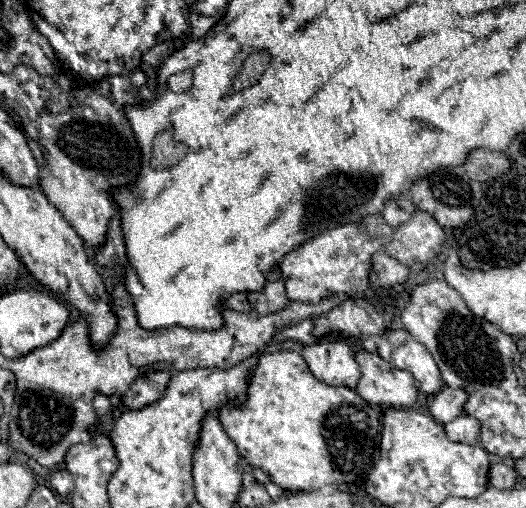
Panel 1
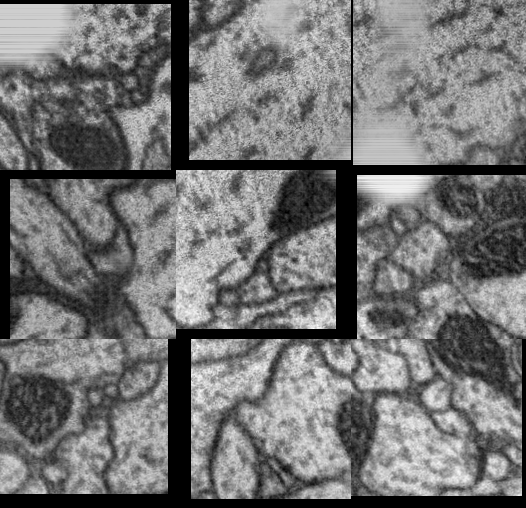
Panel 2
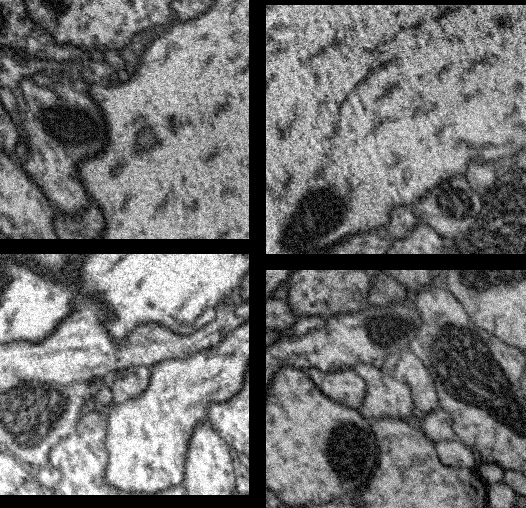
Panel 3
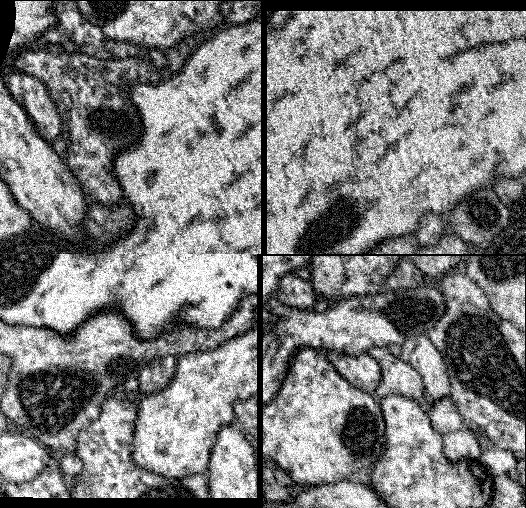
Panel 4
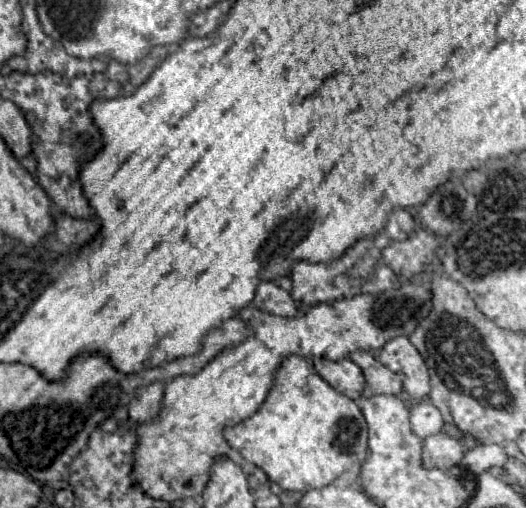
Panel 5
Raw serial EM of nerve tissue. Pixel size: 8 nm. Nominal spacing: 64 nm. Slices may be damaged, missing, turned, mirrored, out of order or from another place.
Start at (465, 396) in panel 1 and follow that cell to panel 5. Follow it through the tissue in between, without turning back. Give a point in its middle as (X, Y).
(425, 419)

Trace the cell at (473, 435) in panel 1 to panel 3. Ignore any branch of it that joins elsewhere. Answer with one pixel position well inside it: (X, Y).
(452, 453)

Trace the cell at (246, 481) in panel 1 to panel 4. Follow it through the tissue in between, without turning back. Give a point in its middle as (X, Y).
(275, 493)

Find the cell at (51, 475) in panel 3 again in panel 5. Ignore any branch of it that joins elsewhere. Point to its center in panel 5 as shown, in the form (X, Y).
(64, 499)

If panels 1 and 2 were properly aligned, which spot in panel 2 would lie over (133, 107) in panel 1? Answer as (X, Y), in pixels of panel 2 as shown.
(128, 111)

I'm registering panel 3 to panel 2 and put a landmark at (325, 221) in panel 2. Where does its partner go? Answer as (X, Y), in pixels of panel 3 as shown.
(342, 235)

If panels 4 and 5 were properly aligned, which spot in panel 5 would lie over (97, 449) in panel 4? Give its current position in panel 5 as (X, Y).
(89, 479)

